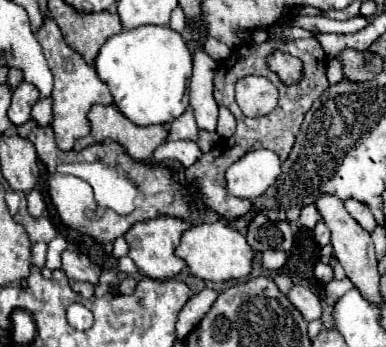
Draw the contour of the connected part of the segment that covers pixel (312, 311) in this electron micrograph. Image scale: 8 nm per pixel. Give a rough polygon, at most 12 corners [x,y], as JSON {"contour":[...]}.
{"contour":[[292,286],[288,300],[306,322],[322,316],[318,294],[306,286]]}

